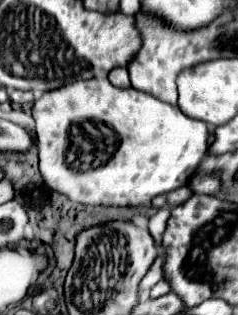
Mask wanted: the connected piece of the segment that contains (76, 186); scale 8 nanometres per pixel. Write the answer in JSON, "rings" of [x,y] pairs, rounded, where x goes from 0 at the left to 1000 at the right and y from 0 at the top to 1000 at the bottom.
{"rings":[[[450,248],[324,254],[223,292],[189,292],[139,330],[164,546],[181,578],[332,648],[576,654],[643,622],[761,597],[811,559],[870,470],[870,394],[786,375],[744,337],[693,330],[567,279],[483,279]]]}

